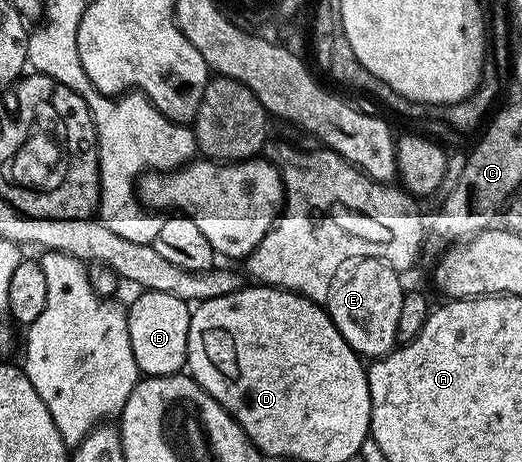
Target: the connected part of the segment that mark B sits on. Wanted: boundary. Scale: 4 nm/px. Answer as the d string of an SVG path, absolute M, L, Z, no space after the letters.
M142 291L134 302L129 302L126 318L128 319L128 339L132 339L132 355L136 355L139 370L147 377L163 377L183 372L188 351L188 327L190 326L191 306L176 295L164 295L164 291Z

